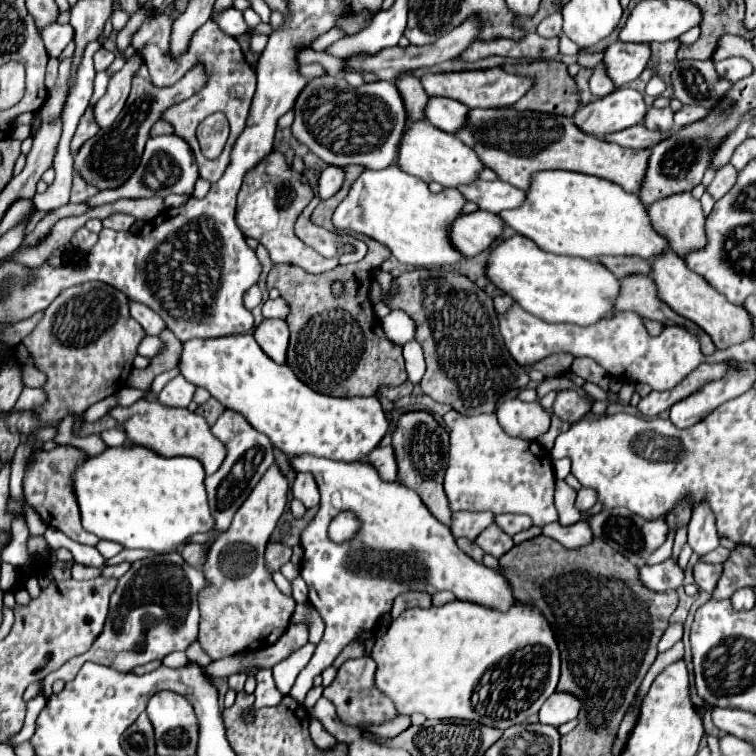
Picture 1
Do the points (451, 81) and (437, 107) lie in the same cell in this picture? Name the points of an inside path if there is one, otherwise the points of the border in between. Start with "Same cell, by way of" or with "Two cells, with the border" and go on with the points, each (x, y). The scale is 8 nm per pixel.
Two cells, with the border (430, 98), (432, 96), (448, 97), (449, 99), (455, 99), (455, 101), (464, 103), (470, 109)

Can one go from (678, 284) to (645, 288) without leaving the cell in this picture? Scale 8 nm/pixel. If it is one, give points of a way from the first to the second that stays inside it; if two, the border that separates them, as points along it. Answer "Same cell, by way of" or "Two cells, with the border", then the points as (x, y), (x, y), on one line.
Two cells, with the border (651, 276), (655, 282), (659, 299), (667, 303), (681, 317), (685, 317), (685, 319), (689, 319), (689, 321), (699, 325), (711, 337), (716, 349)

